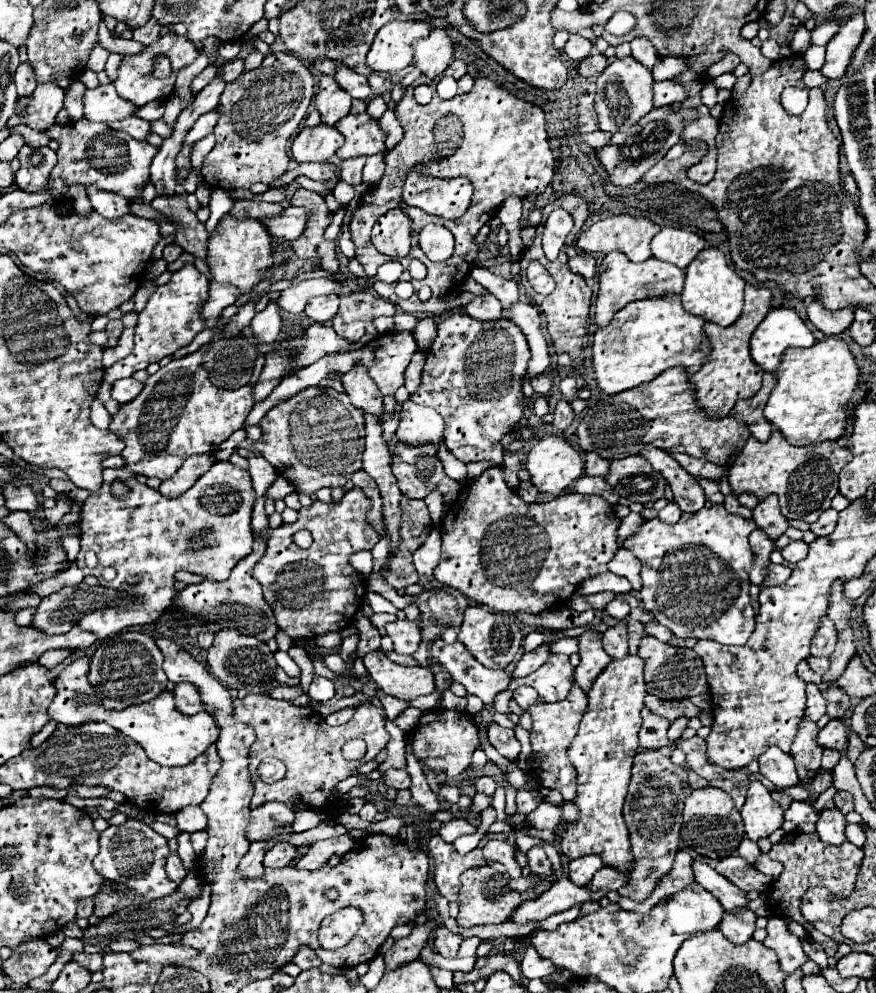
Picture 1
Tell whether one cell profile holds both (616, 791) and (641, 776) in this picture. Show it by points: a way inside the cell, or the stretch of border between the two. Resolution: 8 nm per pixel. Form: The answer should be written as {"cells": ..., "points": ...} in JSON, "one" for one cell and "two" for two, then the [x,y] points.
{"cells":"two","points":[[632,869],[634,857],[630,850],[628,827],[623,819],[623,807],[628,795],[634,758],[641,750]]}

